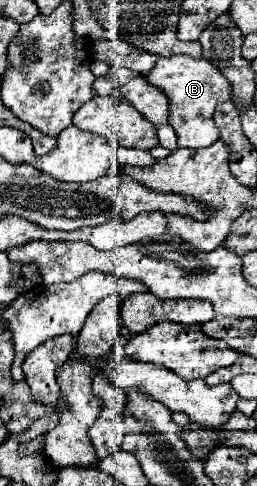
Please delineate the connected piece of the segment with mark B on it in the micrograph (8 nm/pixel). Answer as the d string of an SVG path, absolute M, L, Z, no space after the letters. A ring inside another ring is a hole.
M171 56L159 58L145 74L147 82L159 88L169 100L169 124L177 134L179 148L205 148L219 140L219 130L213 122L213 112L219 102L231 100L231 88L225 76L217 72L209 60L191 56Z

